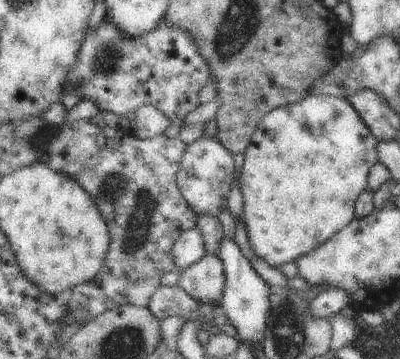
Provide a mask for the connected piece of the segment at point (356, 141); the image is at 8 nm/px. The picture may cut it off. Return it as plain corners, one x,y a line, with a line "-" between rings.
310,95
300,103
287,105
272,112
260,124
251,146
246,151
242,176
245,195
245,224
255,254
268,264
280,268
299,260
355,222
357,203
369,188
372,170
379,164
379,141
362,115
347,97

